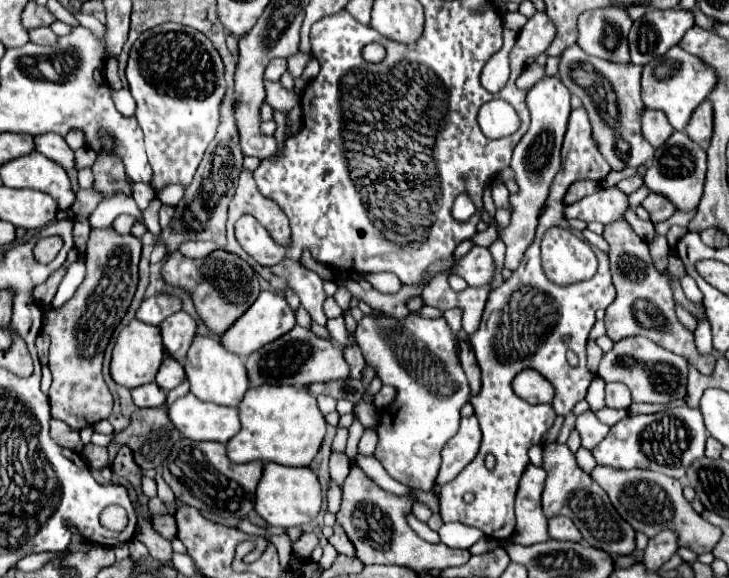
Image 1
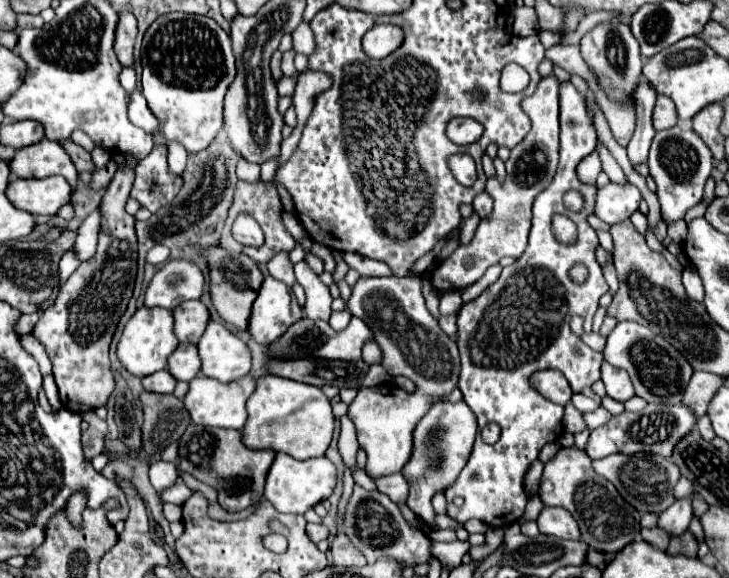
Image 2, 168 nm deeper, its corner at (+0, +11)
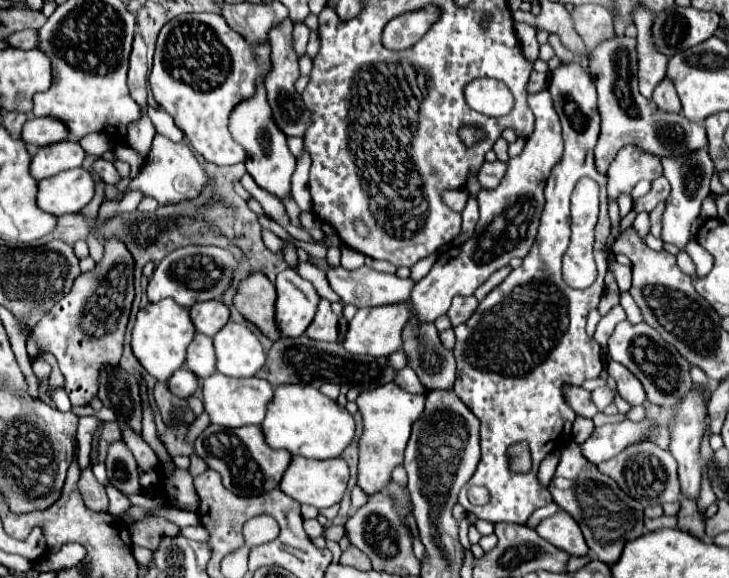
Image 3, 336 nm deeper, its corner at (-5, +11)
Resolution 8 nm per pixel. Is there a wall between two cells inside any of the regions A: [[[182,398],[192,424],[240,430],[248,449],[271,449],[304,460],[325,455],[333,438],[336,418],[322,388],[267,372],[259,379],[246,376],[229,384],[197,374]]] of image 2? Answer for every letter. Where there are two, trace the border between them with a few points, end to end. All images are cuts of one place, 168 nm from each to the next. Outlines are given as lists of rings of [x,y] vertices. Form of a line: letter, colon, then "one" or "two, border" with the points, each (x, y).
A: two, border (256, 380), (252, 393), (245, 403), (247, 418), (242, 426), (242, 430)

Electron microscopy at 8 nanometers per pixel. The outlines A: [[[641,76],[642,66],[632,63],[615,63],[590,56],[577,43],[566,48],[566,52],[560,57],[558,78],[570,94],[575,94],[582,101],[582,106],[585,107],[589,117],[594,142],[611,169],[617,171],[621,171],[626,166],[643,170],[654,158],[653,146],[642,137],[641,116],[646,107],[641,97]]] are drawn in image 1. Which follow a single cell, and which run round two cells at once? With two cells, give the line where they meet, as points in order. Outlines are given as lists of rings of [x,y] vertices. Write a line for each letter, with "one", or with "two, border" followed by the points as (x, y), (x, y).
A: one

